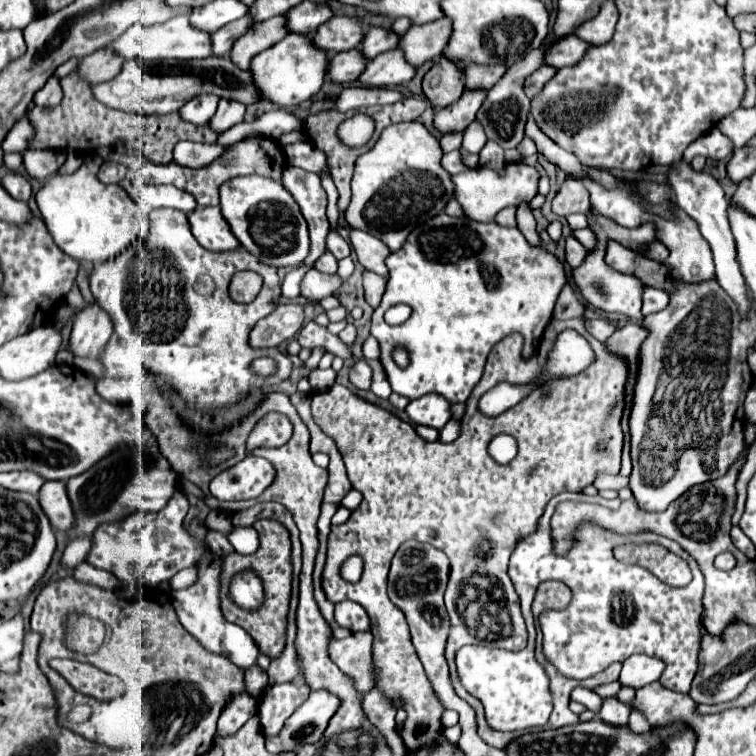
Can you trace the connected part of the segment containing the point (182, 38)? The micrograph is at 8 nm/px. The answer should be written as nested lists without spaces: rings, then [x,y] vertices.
[[[177,16],[171,18],[169,22],[157,24],[157,26],[141,26],[133,24],[117,42],[111,42],[109,48],[113,52],[119,52],[121,56],[129,58],[143,58],[143,60],[167,60],[167,58],[177,58],[177,60],[195,60],[195,58],[209,58],[213,56],[213,46],[211,46],[211,34],[205,30],[199,30],[191,26],[187,16]]]

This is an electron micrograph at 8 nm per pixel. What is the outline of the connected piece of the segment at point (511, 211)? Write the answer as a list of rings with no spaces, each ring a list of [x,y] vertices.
[[[515,206],[503,208],[503,210],[495,216],[495,222],[497,222],[499,226],[515,226]]]

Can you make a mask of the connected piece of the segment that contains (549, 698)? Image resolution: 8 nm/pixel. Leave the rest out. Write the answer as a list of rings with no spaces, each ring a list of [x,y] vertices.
[[[529,622],[527,628],[529,628],[527,646],[519,652],[499,650],[487,640],[482,640],[479,644],[463,646],[455,656],[461,684],[467,688],[469,694],[483,702],[487,722],[493,730],[517,732],[545,726],[553,712],[553,694],[549,688],[549,678],[543,666],[533,656],[535,648],[533,624]]]

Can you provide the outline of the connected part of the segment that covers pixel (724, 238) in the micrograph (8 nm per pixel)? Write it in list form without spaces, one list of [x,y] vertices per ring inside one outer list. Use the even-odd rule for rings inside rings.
[[[685,160],[673,162],[673,166],[667,172],[667,182],[675,192],[675,202],[679,204],[679,208],[683,212],[687,212],[699,224],[703,238],[709,242],[709,246],[713,250],[717,282],[737,302],[741,314],[745,314],[749,310],[749,306],[753,306],[753,302],[749,298],[749,288],[745,286],[745,278],[741,276],[741,270],[735,260],[735,242],[733,242],[733,234],[729,230],[729,220],[727,220],[727,198],[725,198],[721,184],[711,174],[693,170],[691,164],[687,164]]]

